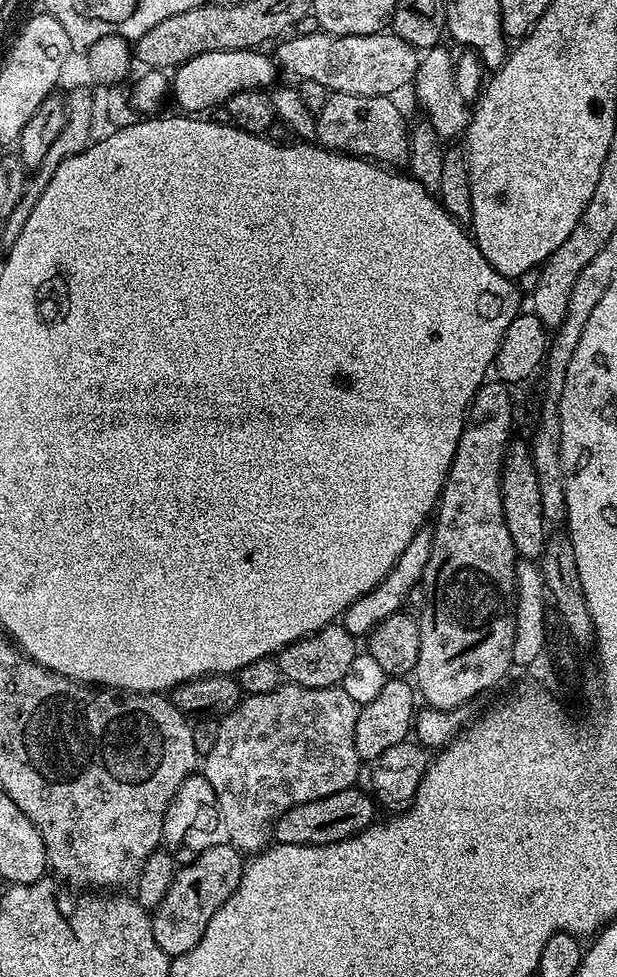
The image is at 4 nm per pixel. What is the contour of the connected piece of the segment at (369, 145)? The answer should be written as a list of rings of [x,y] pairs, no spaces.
[[[332,92],[326,106],[316,113],[315,139],[329,150],[347,152],[361,160],[385,166],[407,165],[410,124],[404,121],[394,101],[391,95],[367,97],[366,94]]]

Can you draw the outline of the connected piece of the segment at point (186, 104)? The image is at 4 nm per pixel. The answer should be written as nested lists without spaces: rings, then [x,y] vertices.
[[[243,48],[198,54],[175,69],[170,80],[170,96],[173,101],[176,99],[176,104],[180,107],[177,109],[188,114],[204,114],[216,104],[227,105],[228,99],[242,90],[264,90],[275,85],[276,72],[278,73],[278,65],[275,59],[269,53],[267,56],[264,50]]]

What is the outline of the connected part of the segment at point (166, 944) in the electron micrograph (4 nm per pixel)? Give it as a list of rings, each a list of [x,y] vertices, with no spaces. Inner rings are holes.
[[[217,842],[207,848],[199,858],[183,865],[177,871],[174,882],[170,882],[170,890],[166,890],[166,898],[162,898],[162,902],[151,913],[154,942],[158,942],[158,946],[162,946],[162,950],[169,958],[184,956],[190,950],[194,950],[194,946],[198,946],[198,942],[206,934],[206,926],[210,926],[214,914],[218,914],[220,907],[227,904],[229,898],[236,894],[238,882],[244,879],[245,863],[245,857],[233,848],[231,843]]]

